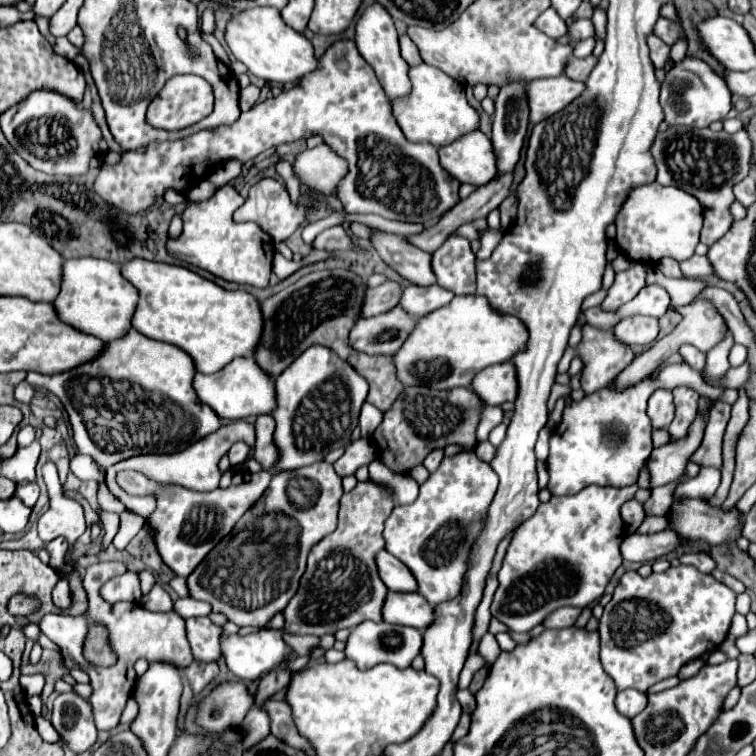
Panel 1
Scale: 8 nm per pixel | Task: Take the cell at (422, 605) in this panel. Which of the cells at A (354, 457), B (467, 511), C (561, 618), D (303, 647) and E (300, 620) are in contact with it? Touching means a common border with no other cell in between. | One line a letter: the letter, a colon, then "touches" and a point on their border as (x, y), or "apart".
A: apart
B: touches (426, 598)
C: apart
D: apart
E: touches (383, 605)

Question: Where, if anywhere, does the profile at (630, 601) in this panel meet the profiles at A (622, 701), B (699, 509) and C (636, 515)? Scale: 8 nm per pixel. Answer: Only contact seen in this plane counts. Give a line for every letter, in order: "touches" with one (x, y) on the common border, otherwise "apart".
A: touches (632, 688)
B: apart
C: apart

